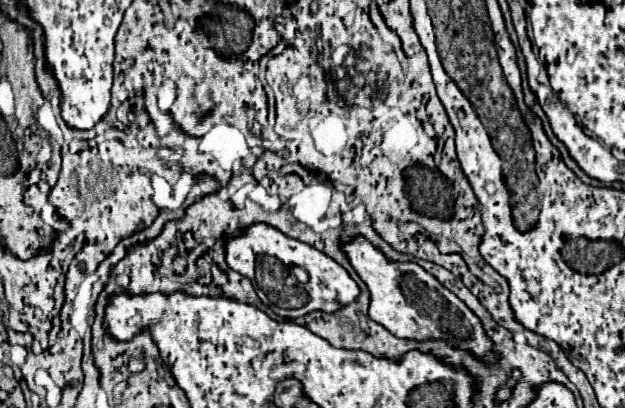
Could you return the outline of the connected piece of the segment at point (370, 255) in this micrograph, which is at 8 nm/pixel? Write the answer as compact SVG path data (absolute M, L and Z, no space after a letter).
M357 235L341 243L341 249L357 275L369 287L371 305L369 317L389 329L395 337L403 339L445 339L449 345L473 351L485 361L495 361L491 351L493 343L485 335L479 317L475 317L467 305L445 289L431 273L427 273L415 261L389 261L381 249L369 243L363 235Z

